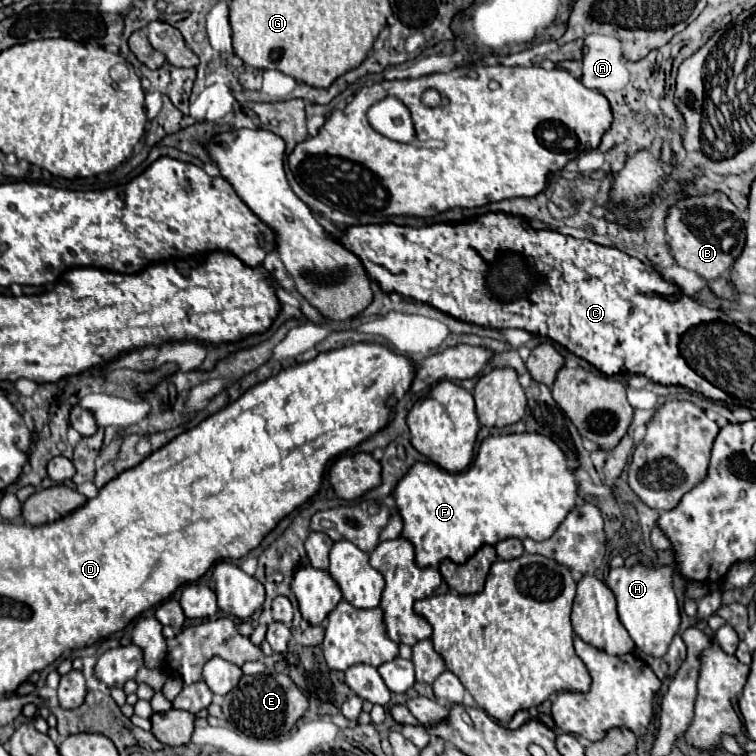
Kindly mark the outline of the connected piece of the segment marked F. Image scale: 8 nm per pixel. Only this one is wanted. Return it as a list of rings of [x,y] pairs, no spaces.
[[[512,433],[486,437],[480,443],[474,465],[460,473],[448,473],[434,463],[414,463],[398,483],[394,497],[404,521],[402,537],[412,541],[416,563],[420,567],[438,567],[444,559],[466,563],[482,545],[496,545],[502,539],[548,539],[558,529],[558,523],[576,507],[578,481],[566,463],[566,453],[550,437],[540,433]]]

